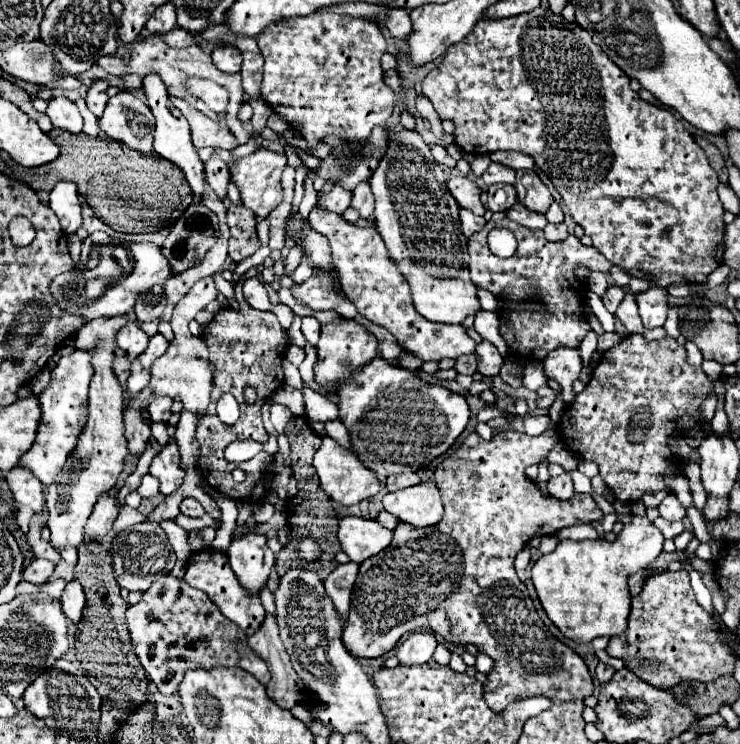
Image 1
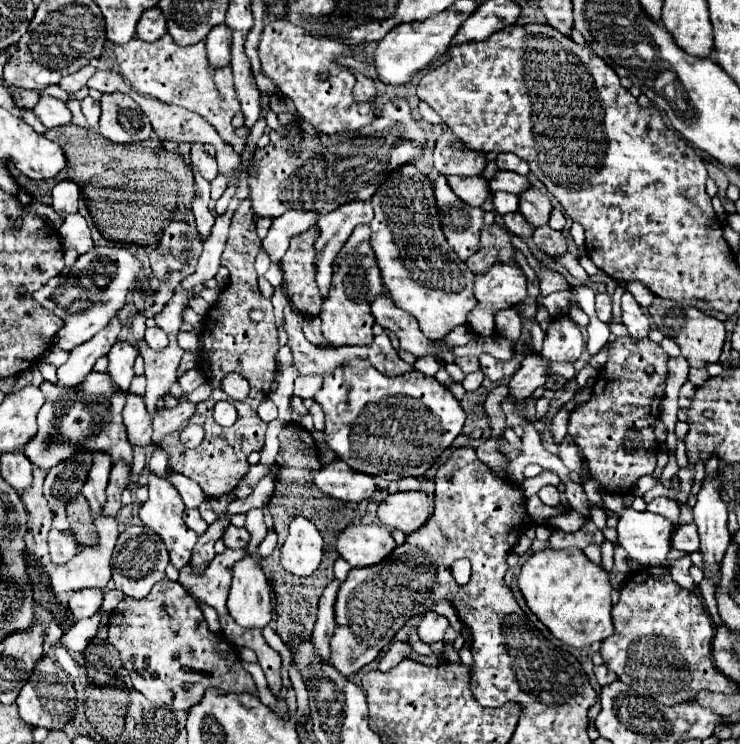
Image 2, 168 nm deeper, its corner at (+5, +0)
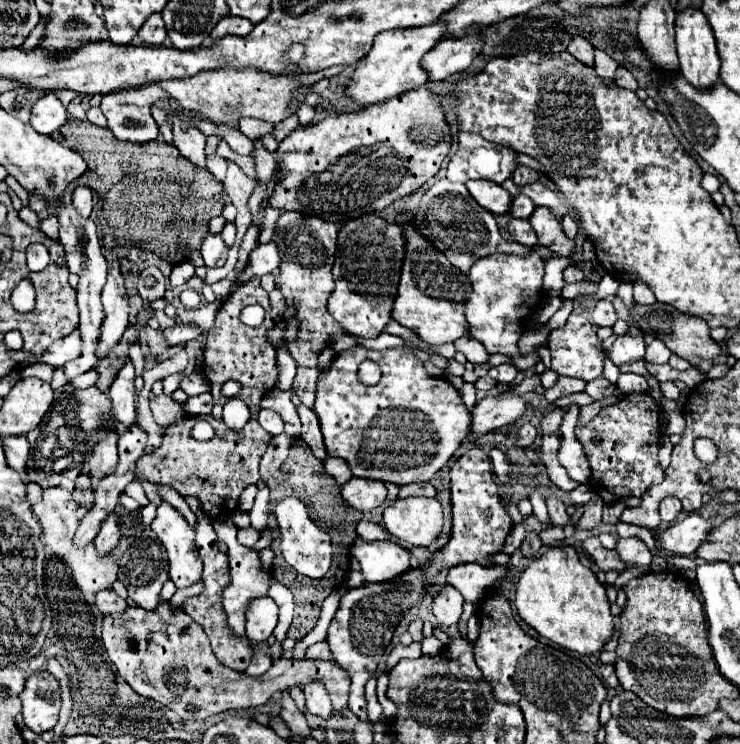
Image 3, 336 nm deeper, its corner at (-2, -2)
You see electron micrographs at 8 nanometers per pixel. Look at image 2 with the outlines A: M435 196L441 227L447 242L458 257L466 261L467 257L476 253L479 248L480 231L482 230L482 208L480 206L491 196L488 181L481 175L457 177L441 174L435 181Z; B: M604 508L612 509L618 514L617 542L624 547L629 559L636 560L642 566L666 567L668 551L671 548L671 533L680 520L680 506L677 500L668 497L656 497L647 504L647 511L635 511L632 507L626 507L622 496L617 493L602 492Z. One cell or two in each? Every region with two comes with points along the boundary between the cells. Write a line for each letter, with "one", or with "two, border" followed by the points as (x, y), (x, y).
A: two, border (445, 176), (444, 181), (447, 186), (465, 204), (479, 208)
B: two, border (647, 510), (655, 512), (675, 523)

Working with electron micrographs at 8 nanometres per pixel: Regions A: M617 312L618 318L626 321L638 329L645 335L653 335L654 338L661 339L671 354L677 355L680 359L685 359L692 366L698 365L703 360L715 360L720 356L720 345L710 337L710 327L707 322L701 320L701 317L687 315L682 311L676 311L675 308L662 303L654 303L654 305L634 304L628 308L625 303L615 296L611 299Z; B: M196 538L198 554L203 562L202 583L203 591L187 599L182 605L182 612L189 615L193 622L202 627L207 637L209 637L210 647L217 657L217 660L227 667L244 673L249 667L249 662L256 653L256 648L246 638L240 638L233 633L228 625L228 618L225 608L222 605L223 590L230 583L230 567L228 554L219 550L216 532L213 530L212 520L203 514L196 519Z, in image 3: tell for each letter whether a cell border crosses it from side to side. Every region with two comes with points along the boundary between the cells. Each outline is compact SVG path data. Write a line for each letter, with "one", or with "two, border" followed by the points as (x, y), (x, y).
A: one
B: one

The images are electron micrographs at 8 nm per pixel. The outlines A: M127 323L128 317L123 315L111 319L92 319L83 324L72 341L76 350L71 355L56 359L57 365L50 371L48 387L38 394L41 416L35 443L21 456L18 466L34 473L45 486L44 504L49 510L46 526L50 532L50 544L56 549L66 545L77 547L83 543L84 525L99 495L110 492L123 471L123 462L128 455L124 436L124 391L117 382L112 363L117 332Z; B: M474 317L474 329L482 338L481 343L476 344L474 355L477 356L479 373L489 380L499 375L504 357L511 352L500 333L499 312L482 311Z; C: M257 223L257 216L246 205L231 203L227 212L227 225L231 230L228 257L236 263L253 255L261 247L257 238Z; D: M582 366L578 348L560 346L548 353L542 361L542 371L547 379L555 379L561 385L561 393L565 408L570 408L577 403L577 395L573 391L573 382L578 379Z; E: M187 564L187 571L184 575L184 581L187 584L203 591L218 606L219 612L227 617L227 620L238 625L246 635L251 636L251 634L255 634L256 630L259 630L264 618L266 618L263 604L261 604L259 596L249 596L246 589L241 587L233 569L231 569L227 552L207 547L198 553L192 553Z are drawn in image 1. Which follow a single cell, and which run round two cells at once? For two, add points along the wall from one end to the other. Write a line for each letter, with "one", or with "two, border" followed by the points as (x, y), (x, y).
A: two, border (76, 350), (90, 354), (93, 368), (87, 392), (86, 423), (65, 463), (45, 487)
B: two, border (482, 340), (484, 339), (491, 343), (503, 358)
C: one
D: one
E: one

